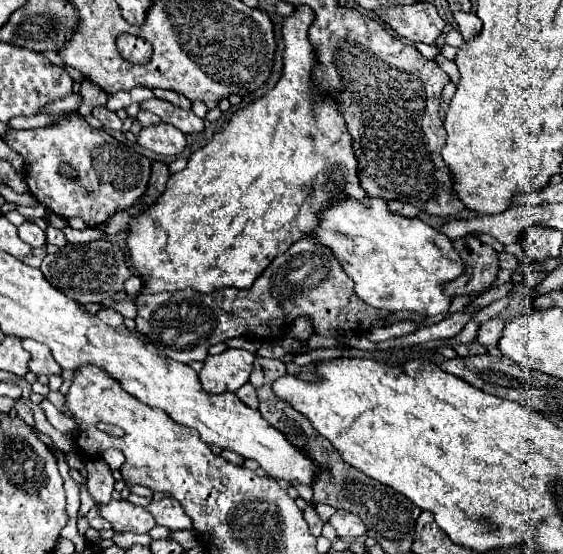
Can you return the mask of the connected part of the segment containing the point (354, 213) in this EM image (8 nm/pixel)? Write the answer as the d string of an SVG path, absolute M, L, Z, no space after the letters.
M343 199L333 203L325 215L321 213L319 229L313 235L333 251L343 271L353 279L355 293L365 303L391 313L415 311L421 315L441 315L449 311L451 299L445 299L441 283L457 279L463 263L451 239L445 239L441 231L421 219L389 213L383 199L371 199L371 207L363 207L355 199Z

